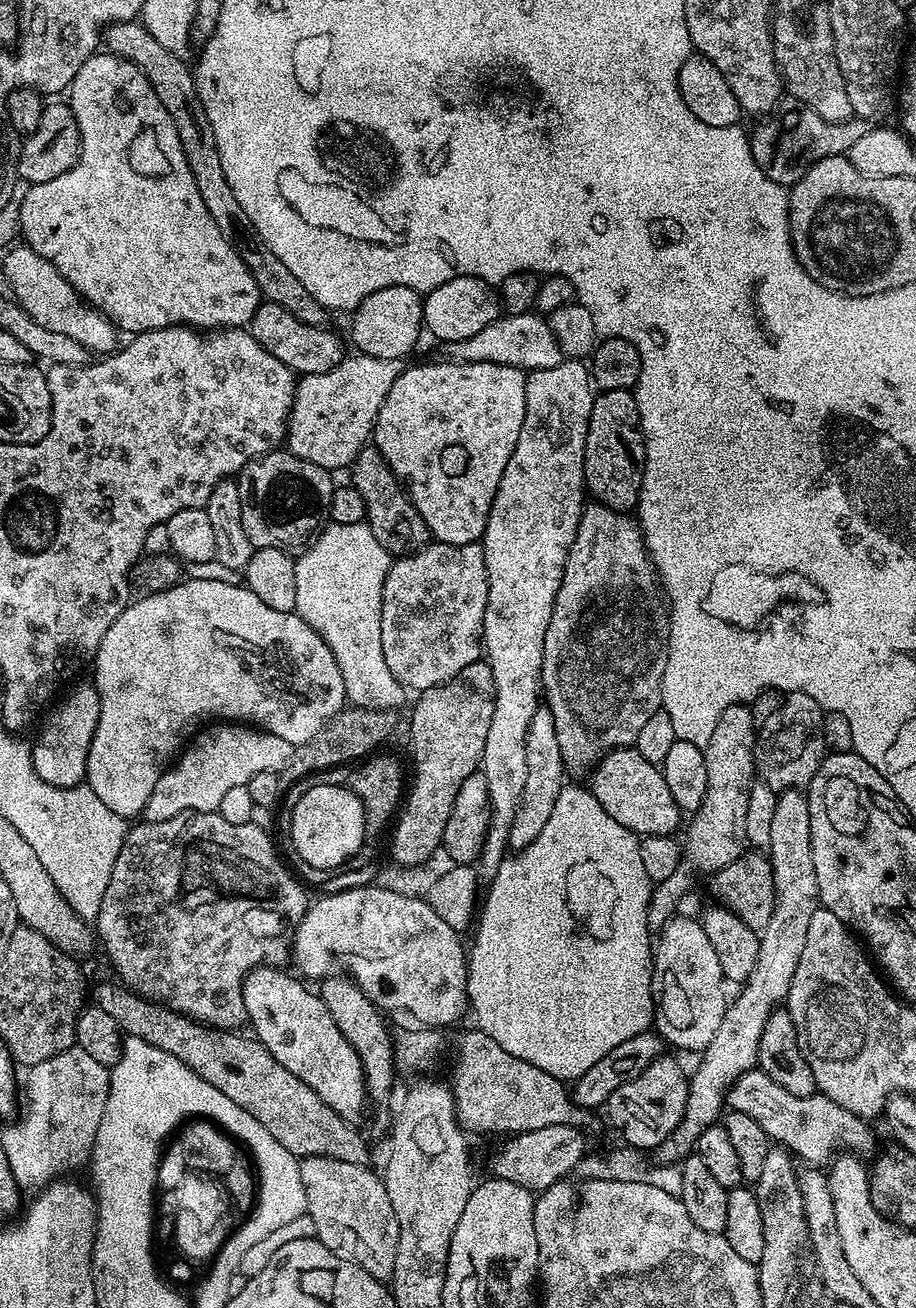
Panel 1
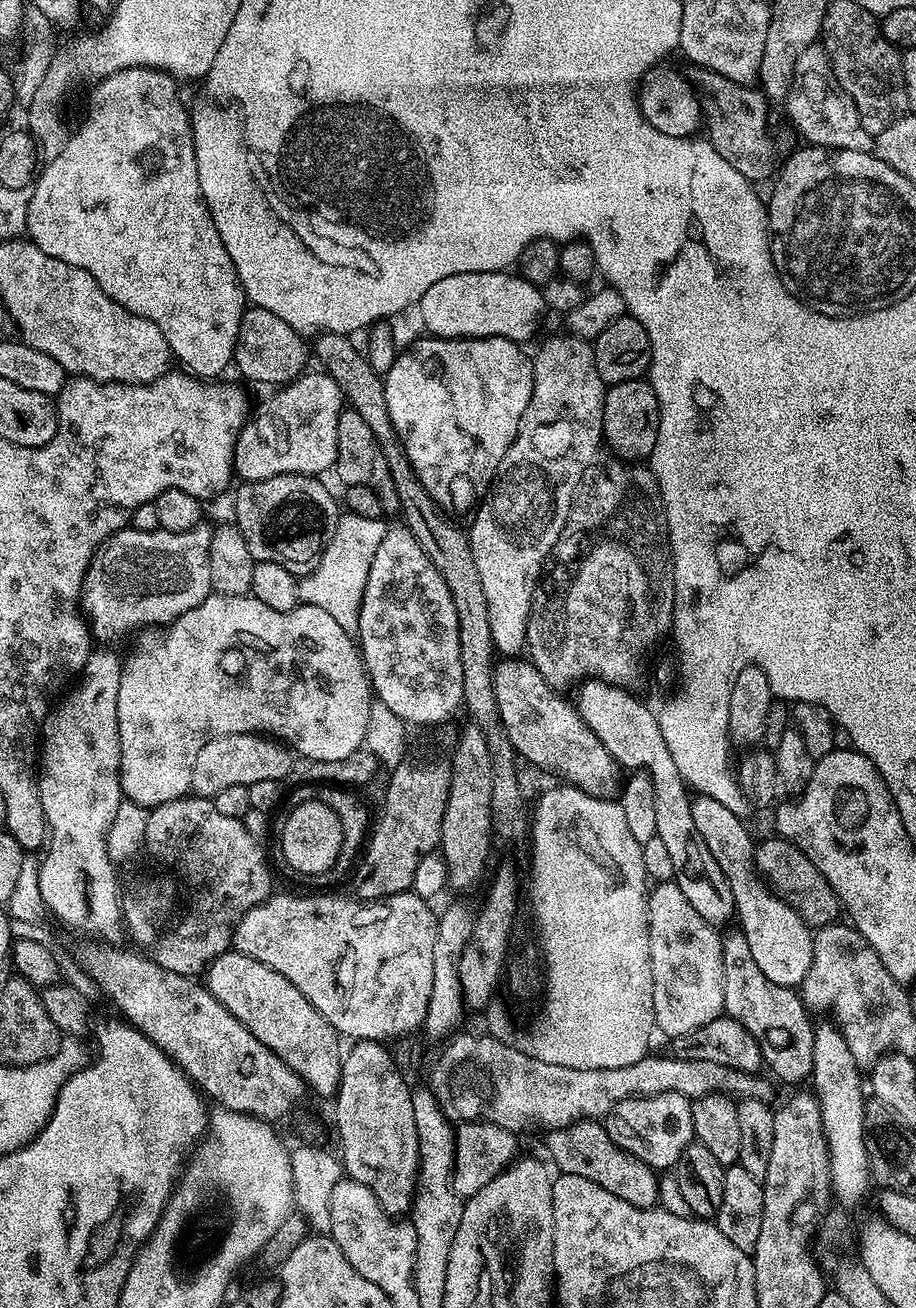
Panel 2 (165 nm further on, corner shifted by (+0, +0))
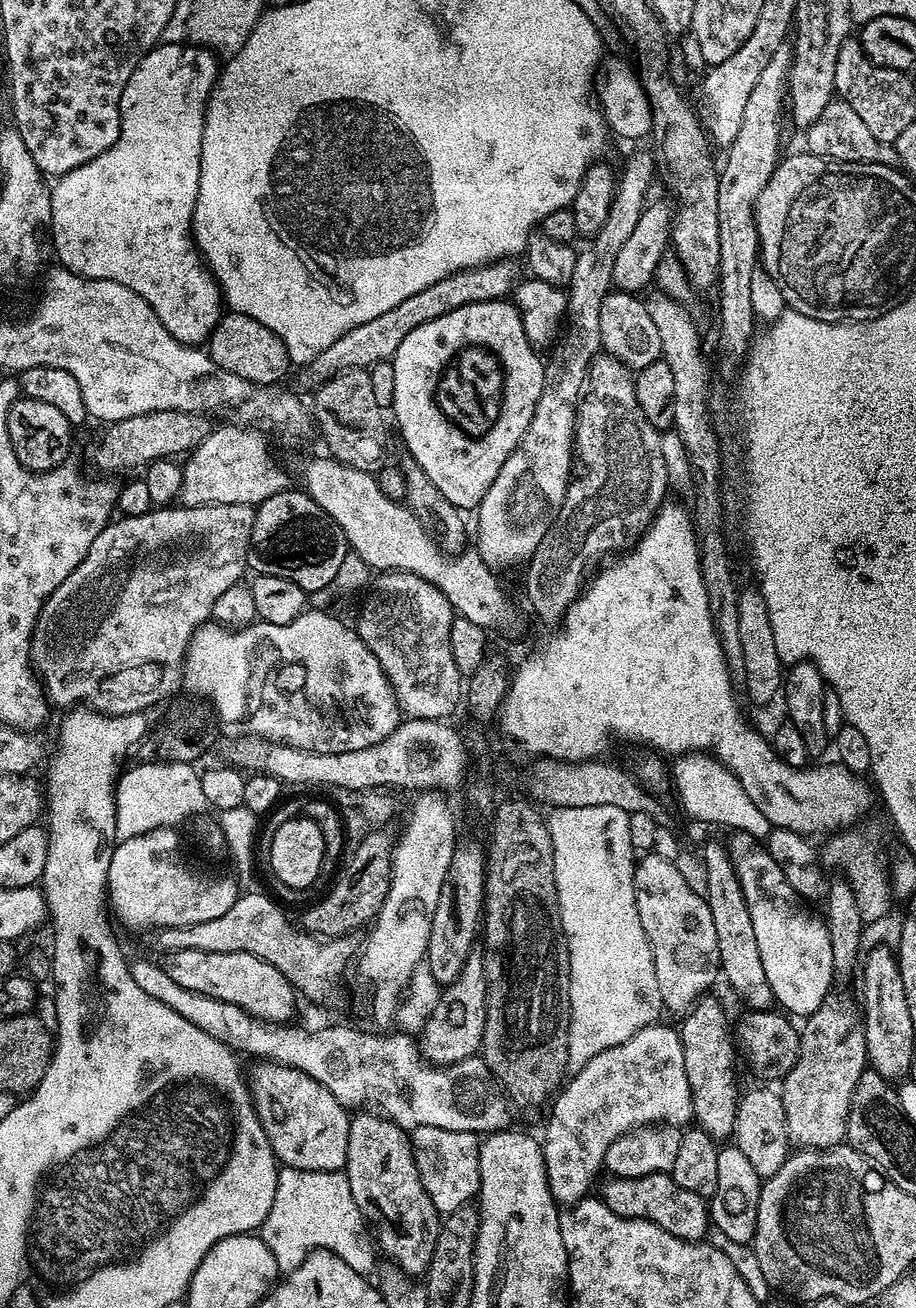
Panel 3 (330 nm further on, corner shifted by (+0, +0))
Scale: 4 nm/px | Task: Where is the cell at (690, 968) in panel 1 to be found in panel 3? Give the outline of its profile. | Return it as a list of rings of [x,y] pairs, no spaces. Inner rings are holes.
[[[644,854],[636,860],[634,901],[654,954],[654,974],[658,974],[658,994],[662,994],[665,1009],[687,1014],[720,972],[718,934],[714,934],[714,914],[710,914],[707,899],[690,890],[676,861]]]

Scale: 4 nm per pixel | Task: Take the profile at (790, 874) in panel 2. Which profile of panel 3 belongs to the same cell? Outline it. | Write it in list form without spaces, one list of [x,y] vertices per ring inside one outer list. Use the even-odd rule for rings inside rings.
[[[866,825],[854,826],[833,833],[826,838],[828,840],[822,848],[819,847],[818,856],[825,869],[839,866],[846,872],[844,874],[848,884],[856,891],[858,914],[865,925],[872,926],[875,920],[882,919],[891,910],[894,891],[890,883],[890,868],[880,840],[874,829],[864,826]]]

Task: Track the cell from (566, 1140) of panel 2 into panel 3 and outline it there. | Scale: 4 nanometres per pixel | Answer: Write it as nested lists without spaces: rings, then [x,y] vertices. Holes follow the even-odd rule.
[[[667,1172],[646,1174],[642,1178],[621,1180],[608,1178],[602,1193],[604,1204],[614,1210],[622,1218],[635,1220],[649,1220],[662,1230],[674,1234],[674,1238],[682,1238],[693,1242],[700,1242],[710,1232],[710,1208],[705,1197],[694,1194],[690,1190],[682,1190],[678,1182],[674,1182]]]

